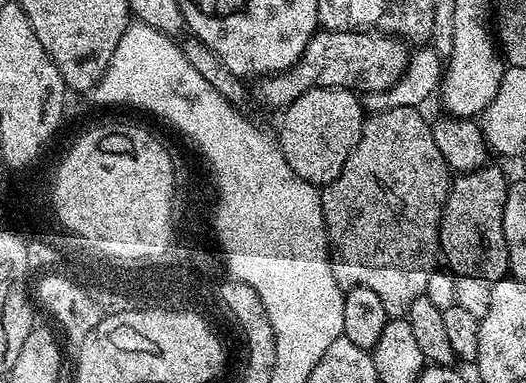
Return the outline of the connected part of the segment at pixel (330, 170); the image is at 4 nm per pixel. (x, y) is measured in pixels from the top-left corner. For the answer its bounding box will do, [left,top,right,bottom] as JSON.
[278,87,366,187]

